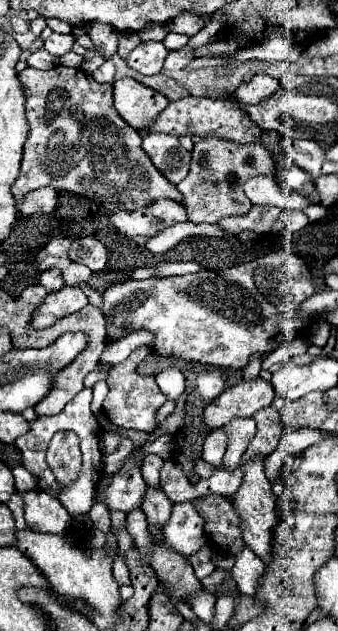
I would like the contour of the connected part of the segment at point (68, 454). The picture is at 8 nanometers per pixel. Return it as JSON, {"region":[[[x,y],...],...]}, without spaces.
{"region":[[[65,431],[65,437],[53,437],[47,449],[47,465],[51,467],[59,485],[71,485],[77,481],[81,471],[81,455],[78,451],[78,437],[72,431]]]}

